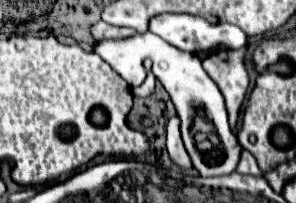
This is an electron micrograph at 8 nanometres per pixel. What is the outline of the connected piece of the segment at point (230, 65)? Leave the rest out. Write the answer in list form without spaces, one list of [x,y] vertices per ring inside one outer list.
[[[244,48],[236,54],[229,54],[225,50],[210,53],[208,58],[204,58],[202,66],[220,88],[226,100],[230,126],[236,128],[238,112],[249,87],[249,75],[244,66]]]

